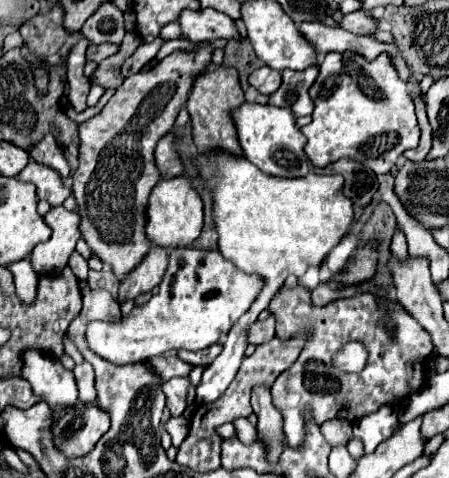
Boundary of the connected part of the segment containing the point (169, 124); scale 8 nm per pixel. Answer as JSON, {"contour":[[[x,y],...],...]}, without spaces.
{"contour":[[[199,42],[193,50],[177,50],[169,54],[167,58],[157,62],[149,72],[137,72],[125,78],[123,84],[111,96],[111,100],[105,104],[105,108],[79,126],[79,166],[73,172],[73,196],[77,200],[81,216],[79,230],[93,254],[99,256],[105,264],[109,264],[119,280],[123,280],[145,258],[145,254],[151,248],[151,242],[145,236],[145,206],[151,190],[161,180],[155,168],[153,150],[157,142],[173,128],[175,118],[191,92],[193,76],[207,68],[213,50],[215,48],[209,42]]]}

